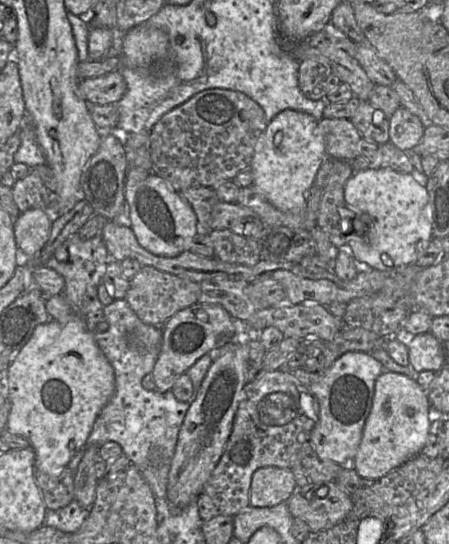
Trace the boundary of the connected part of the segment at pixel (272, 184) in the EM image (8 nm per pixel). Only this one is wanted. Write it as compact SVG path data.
M285 109L268 122L255 144L250 163L253 186L277 209L299 213L305 207L306 193L326 156L318 121L305 112Z

